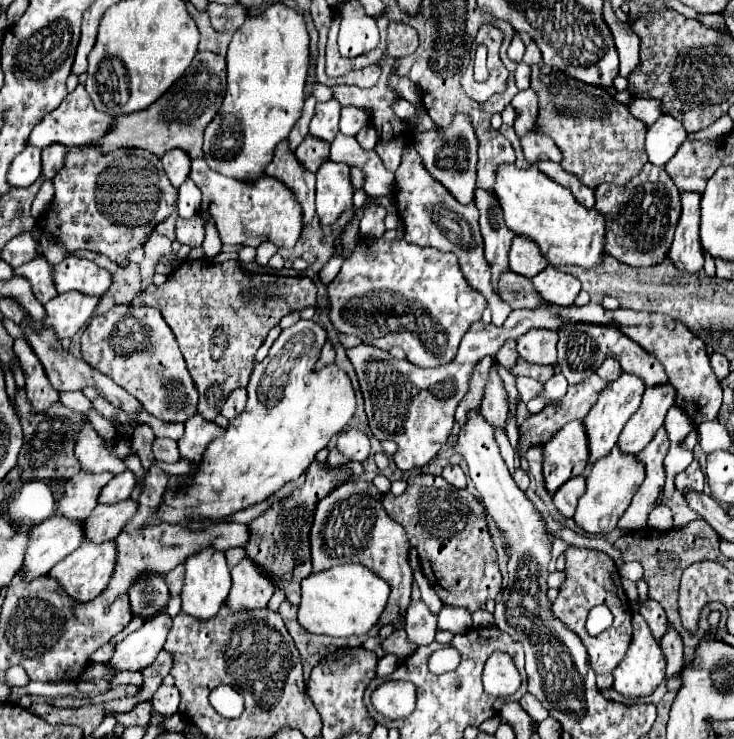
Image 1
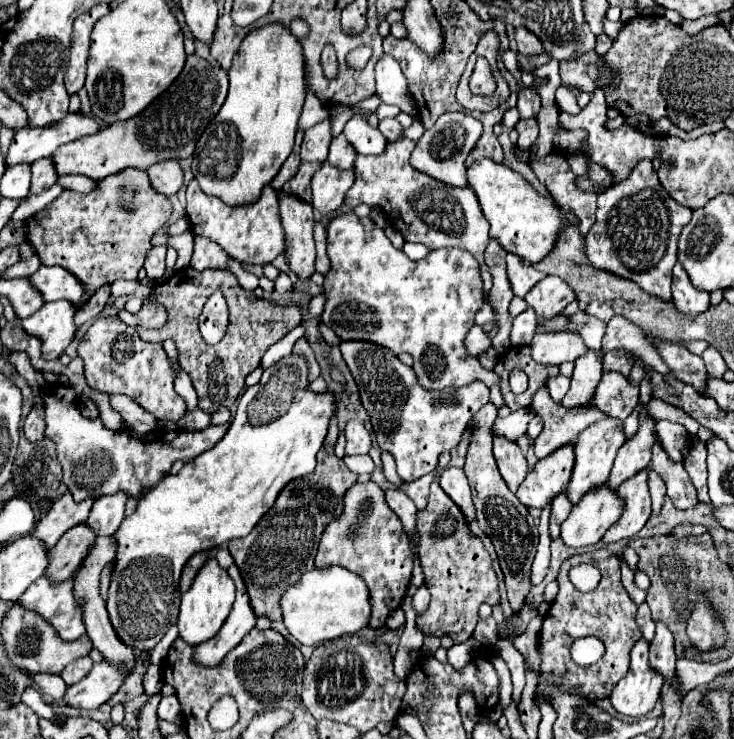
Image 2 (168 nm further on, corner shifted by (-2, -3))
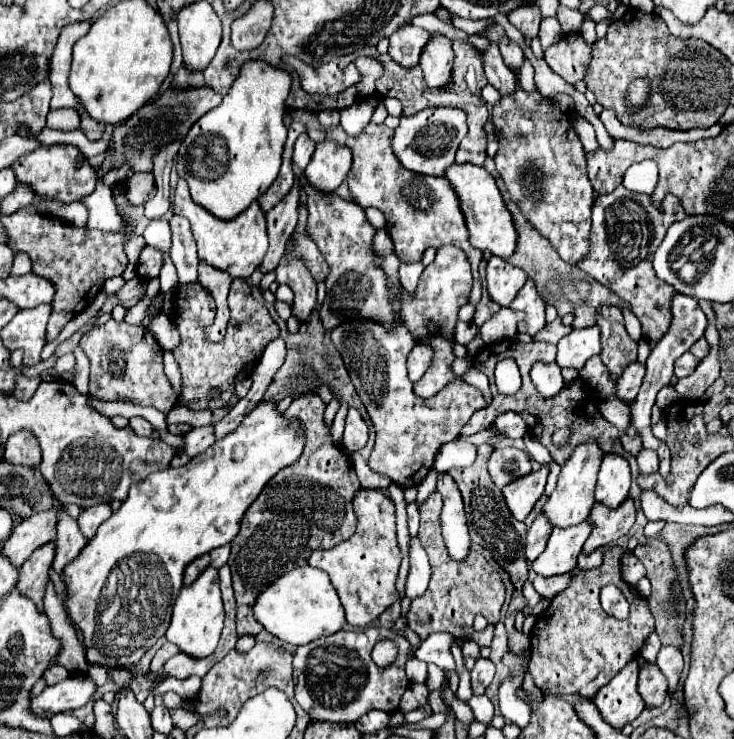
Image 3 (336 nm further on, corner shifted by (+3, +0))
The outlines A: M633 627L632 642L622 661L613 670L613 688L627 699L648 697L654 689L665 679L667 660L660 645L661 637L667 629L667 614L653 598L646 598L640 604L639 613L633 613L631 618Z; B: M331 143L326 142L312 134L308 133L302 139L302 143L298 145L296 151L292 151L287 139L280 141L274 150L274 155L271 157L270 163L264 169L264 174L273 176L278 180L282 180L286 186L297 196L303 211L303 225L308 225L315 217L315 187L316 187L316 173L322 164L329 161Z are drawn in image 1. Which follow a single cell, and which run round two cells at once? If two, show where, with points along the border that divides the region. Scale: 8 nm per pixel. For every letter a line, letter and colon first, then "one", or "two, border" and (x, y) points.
A: two, border (639, 612), (647, 623), (652, 635), (659, 641)
B: two, border (295, 151), (294, 155), (297, 159), (308, 170), (314, 172)

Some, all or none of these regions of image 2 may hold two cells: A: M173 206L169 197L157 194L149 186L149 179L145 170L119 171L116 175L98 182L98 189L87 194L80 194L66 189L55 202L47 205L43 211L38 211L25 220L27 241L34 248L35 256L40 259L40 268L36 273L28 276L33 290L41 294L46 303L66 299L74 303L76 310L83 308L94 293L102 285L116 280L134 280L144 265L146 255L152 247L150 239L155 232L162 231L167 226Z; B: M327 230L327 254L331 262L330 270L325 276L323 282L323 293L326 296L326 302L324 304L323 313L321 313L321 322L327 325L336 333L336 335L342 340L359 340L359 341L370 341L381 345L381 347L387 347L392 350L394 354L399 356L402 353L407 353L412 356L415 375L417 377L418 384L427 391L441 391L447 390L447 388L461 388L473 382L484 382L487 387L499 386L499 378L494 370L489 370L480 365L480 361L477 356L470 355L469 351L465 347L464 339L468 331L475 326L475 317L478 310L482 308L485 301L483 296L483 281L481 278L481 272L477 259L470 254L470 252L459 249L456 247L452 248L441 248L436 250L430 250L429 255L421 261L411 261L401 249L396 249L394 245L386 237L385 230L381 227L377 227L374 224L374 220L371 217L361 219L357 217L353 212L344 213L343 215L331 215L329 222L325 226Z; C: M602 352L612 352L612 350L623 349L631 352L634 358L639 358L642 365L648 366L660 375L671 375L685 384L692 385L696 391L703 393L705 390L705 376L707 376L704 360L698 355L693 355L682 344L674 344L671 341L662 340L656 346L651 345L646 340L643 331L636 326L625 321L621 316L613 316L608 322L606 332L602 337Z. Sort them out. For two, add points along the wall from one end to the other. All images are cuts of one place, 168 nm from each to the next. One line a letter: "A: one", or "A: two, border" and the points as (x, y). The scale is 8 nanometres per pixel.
A: two, border (41, 265), (61, 266), (75, 277), (82, 287), (83, 294), (74, 303)
B: one
C: two, border (656, 346), (657, 352), (672, 375)

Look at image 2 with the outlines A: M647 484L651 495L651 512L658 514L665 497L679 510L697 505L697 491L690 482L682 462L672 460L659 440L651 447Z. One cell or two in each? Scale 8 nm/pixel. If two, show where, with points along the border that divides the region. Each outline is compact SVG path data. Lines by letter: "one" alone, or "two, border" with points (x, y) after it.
A: two, border (649, 466), (653, 468), (663, 481), (667, 496)

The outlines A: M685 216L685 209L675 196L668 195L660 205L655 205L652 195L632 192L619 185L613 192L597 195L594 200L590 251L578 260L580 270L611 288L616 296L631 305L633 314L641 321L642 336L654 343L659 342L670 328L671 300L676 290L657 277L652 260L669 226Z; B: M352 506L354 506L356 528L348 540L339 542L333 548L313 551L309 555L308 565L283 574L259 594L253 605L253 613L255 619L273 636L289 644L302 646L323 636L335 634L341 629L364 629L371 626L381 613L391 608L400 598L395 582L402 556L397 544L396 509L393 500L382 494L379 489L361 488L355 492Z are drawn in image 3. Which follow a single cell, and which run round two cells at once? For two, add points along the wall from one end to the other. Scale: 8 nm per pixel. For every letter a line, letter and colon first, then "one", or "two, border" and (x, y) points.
A: one
B: two, border (307, 565), (318, 567), (328, 575), (339, 596), (349, 627)

